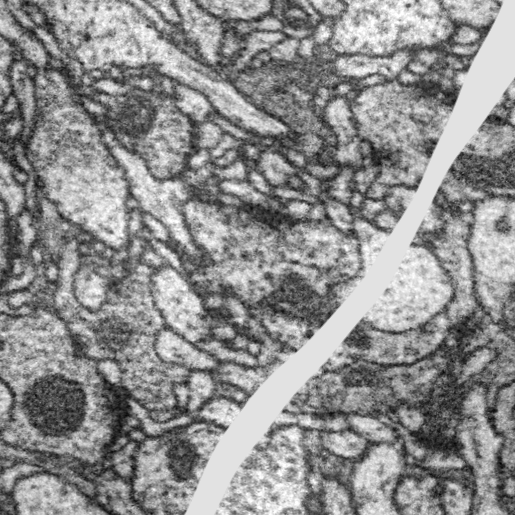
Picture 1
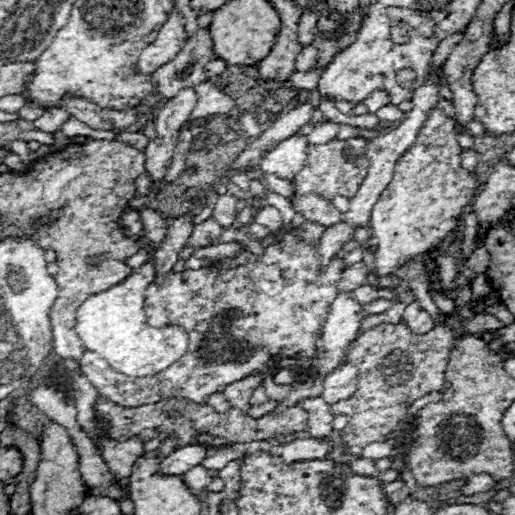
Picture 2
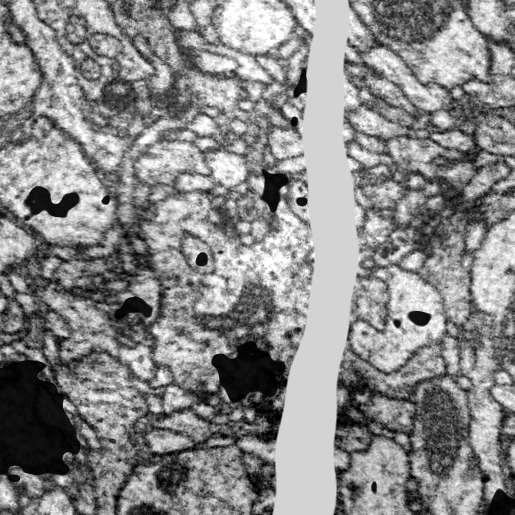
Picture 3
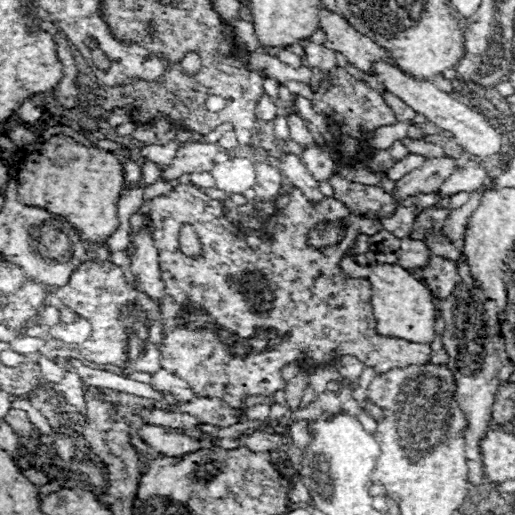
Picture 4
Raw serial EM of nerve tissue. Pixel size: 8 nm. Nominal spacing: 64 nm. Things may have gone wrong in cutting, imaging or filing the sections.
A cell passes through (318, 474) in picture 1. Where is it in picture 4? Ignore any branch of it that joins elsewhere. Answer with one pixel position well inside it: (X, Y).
(298, 492)

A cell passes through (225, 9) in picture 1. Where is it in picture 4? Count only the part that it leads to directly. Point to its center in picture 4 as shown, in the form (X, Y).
(286, 5)

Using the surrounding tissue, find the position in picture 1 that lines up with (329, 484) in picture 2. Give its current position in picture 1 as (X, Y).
(189, 443)

